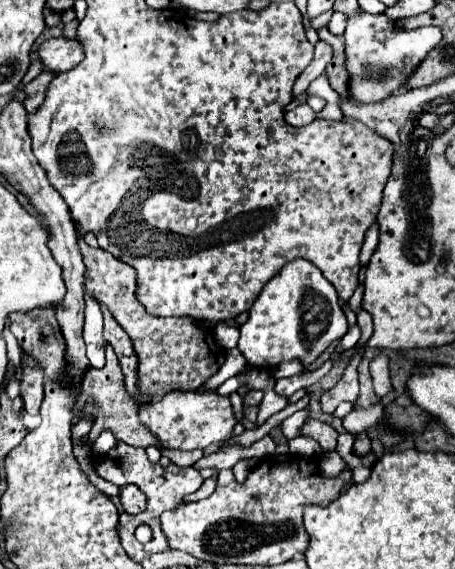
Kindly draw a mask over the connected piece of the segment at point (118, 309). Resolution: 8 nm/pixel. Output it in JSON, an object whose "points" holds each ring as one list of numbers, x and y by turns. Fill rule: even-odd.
{"points":[[77,236,77,242,81,248,83,262,85,262,85,292,91,292,95,296,95,300,99,300,99,304,105,304,109,308,113,318,119,322,119,326,129,334,129,338,133,342,133,348,137,354,137,390,143,400,159,398,173,388,193,390,199,384,203,384,205,380,209,380,219,370,219,366,225,360,225,350,215,342,211,328,203,326,199,320,195,320,191,316,183,316,183,318,151,316,137,300,137,272,131,266,123,264,119,258,111,256,109,252,93,250,91,246,85,244,85,240,81,236]]}

